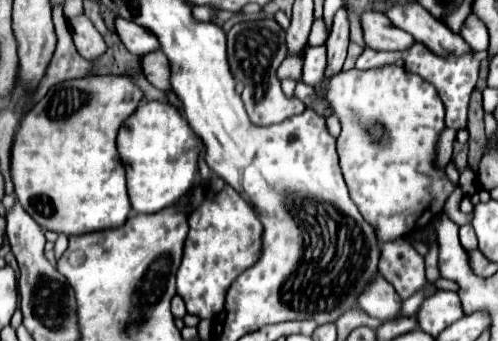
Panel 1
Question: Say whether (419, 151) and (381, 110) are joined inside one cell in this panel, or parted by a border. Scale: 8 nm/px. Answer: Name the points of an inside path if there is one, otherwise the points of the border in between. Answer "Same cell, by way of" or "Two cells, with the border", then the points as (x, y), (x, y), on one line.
Same cell, by way of (397, 133)

